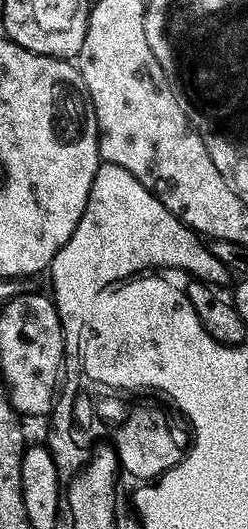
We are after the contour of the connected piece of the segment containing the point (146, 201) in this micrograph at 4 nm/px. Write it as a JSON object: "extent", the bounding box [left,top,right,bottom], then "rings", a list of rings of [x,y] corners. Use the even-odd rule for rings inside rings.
{"extent":[51,162,227,331],"rings":[[[110,162],[98,165],[95,180],[91,184],[89,199],[83,216],[67,244],[53,258],[53,291],[51,297],[57,303],[57,314],[61,317],[61,329],[84,331],[87,326],[87,311],[106,288],[140,275],[148,266],[170,266],[173,270],[186,270],[205,282],[221,282],[227,276],[227,269],[199,237],[197,231],[189,229],[157,199],[152,190],[147,189],[127,168],[119,168]]]}

